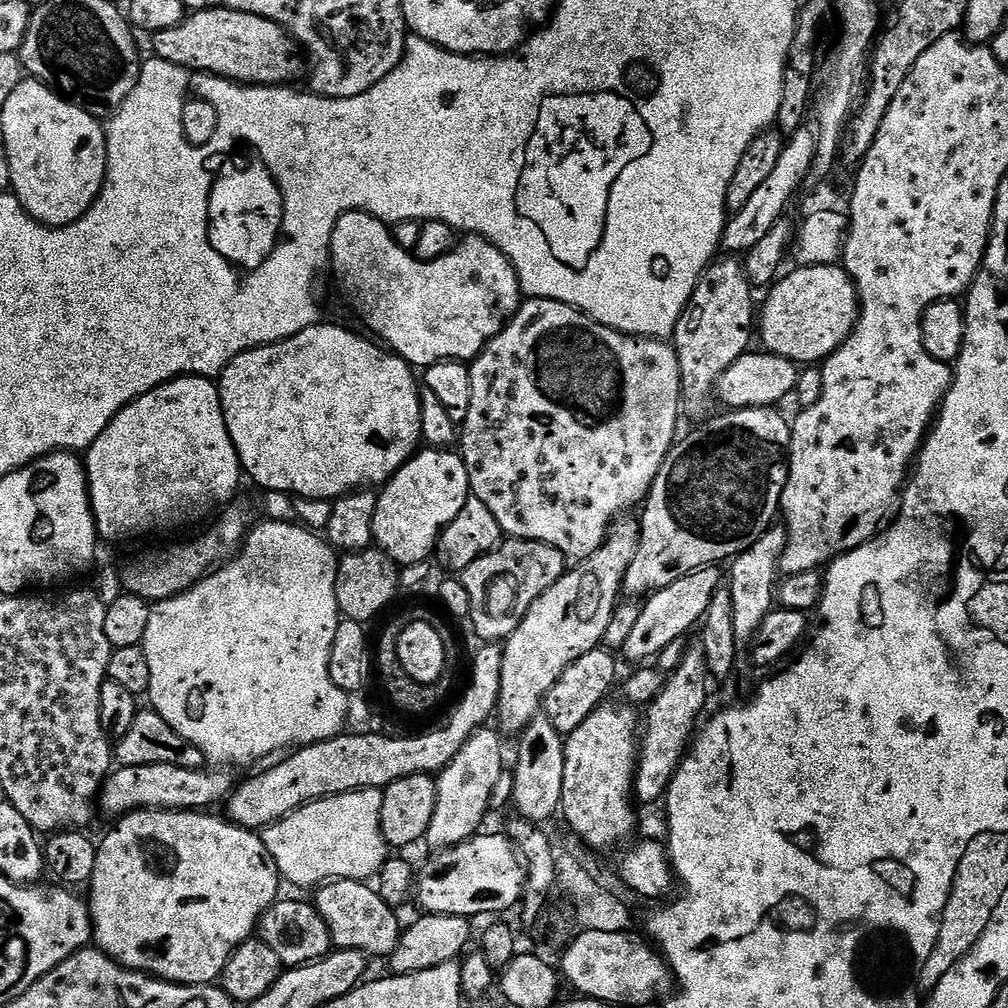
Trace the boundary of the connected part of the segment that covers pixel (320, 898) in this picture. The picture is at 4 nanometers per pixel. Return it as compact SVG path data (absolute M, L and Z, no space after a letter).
M329 880L315 889L314 903L330 930L333 949L358 950L369 958L388 958L398 946L402 923L396 917L397 909L391 908L370 885L362 880Z

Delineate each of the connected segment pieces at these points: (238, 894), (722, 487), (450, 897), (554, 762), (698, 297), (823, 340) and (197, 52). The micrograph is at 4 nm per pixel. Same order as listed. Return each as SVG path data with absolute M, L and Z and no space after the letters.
M141 810L130 812L115 821L116 828L108 832L108 837L99 841L96 849L96 865L90 881L92 894L88 896L89 908L92 911L92 930L95 947L117 960L124 968L133 968L136 972L146 972L157 976L160 980L168 980L172 984L216 984L222 970L226 970L226 962L242 946L242 942L253 939L264 911L275 904L281 895L282 877L274 858L266 850L263 839L251 828L239 828L238 825L221 816L208 816L207 811L166 812L163 810Z
M775 407L737 408L725 411L725 413L725 416L713 415L711 418L705 419L699 426L693 427L696 429L685 440L684 437L677 439L672 449L666 454L666 458L662 462L662 470L658 470L658 474L652 483L652 489L648 492L648 499L643 505L643 508L645 507L644 517L639 517L638 520L640 541L638 542L638 550L634 554L634 562L630 562L630 566L624 575L622 592L625 597L647 597L660 588L670 586L670 582L678 582L678 578L686 578L686 574L690 574L694 570L719 565L721 563L719 560L731 561L750 546L754 546L754 542L758 542L758 538L762 538L762 534L766 534L766 530L773 527L775 520L772 519L775 516L777 518L780 512L780 499L788 481L788 454L792 446L792 425L789 417L784 417L780 410Z
M477 834L471 836L466 842L462 842L458 846L453 848L441 848L432 857L425 862L424 865L419 865L418 875L416 877L416 886L414 889L414 900L415 903L420 903L425 913L431 914L433 916L466 916L469 918L475 918L475 916L480 916L483 912L508 912L512 907L514 909L521 903L524 899L525 890L525 877L526 868L522 863L521 857L517 853L516 845L508 838L507 835L501 834L501 836L484 836L485 834Z
M543 714L531 720L528 727L519 733L520 745L516 748L516 768L512 772L512 802L515 815L533 824L543 825L552 815L561 811L562 778L566 770L564 757L565 737L561 736Z
M717 259L708 271L701 274L698 286L694 290L694 294L690 298L674 333L676 357L680 363L682 412L687 419L689 416L690 419L696 420L692 422L703 421L713 411L711 408L712 400L714 404L714 397L716 396L716 384L722 378L722 374L726 370L730 370L730 366L734 366L736 359L749 351L751 344L748 343L751 342L752 336L754 340L753 285L748 283L748 276L744 273L743 263L739 259L724 259L728 260Z
M810 265L796 270L771 285L764 313L758 316L758 336L764 339L767 351L787 356L797 365L812 366L827 360L854 330L860 316L860 301L854 282L843 267Z
M206 8L203 10L193 11L191 14L185 15L183 22L178 26L174 26L174 30L162 30L155 33L154 40L156 40L156 52L154 52L155 59L165 60L166 62L174 62L178 66L195 72L210 72L214 75L218 75L225 80L235 80L238 84L246 84L249 86L288 86L300 76L300 71L305 71L306 60L302 55L302 49L297 44L296 39L289 36L284 30L283 24L276 24L272 20L267 20L264 16L258 14L250 14L249 12L239 12L233 8Z

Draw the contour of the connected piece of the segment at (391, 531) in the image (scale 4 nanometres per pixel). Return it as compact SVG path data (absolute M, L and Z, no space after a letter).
M430 447L417 451L416 455L407 460L392 475L392 479L383 485L382 491L376 497L376 509L374 510L375 547L386 553L400 566L412 565L429 559L436 551L437 542L440 541L440 531L450 522L454 522L454 518L458 518L458 510L462 510L462 506L466 506L469 495L466 466L459 451Z

